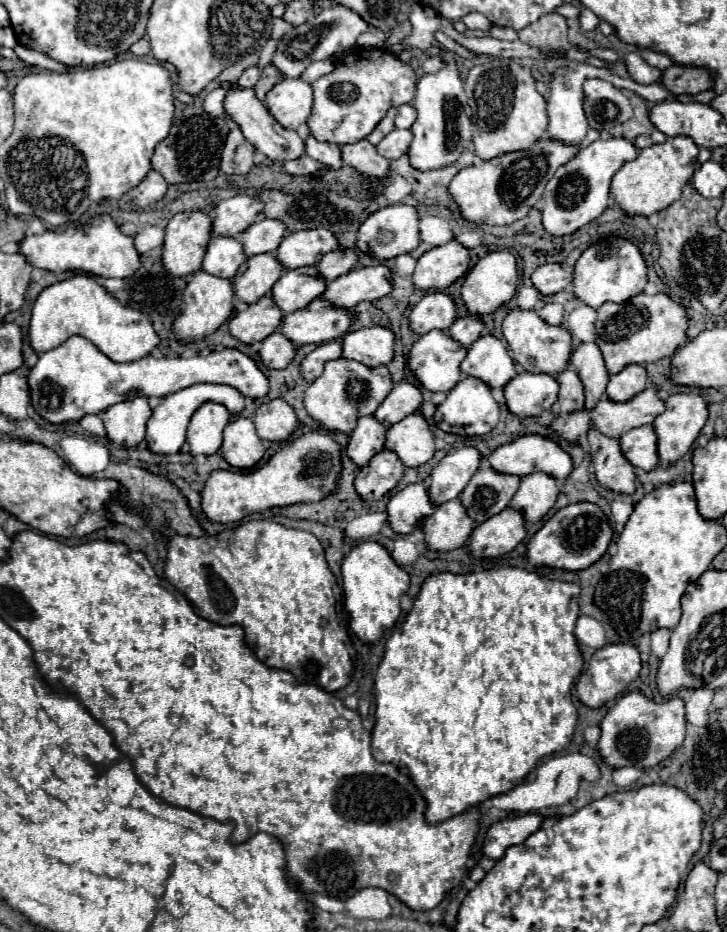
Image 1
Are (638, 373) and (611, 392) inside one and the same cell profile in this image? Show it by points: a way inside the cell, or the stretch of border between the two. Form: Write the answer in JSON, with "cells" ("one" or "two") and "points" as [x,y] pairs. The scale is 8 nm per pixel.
{"cells":"one","points":[[624,379]]}

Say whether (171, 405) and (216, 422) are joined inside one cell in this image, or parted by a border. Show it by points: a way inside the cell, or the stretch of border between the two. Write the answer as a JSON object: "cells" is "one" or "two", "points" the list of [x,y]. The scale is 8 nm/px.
{"cells":"two","points":[[186,446],[185,439],[190,418],[192,418],[194,412],[202,404],[206,402],[220,403],[226,407],[226,410],[232,416]]}

